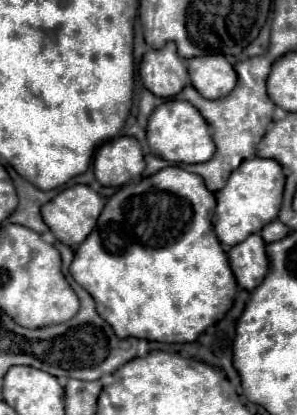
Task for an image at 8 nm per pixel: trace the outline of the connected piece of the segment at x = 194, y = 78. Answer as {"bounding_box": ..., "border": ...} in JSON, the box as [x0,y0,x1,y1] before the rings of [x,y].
{"bounding_box":[186,55,236,99],"border":[[[224,55],[192,57],[186,63],[192,85],[206,99],[226,97],[236,85],[236,71]]]}

